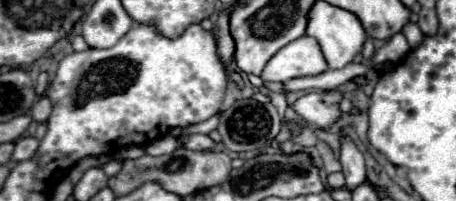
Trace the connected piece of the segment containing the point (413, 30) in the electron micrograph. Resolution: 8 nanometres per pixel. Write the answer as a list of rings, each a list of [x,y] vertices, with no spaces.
[[[406,23],[404,27],[402,27],[402,33],[404,33],[404,37],[408,39],[408,43],[410,43],[410,47],[416,47],[420,41],[422,41],[422,31],[420,31],[420,27],[416,25],[416,23]]]

